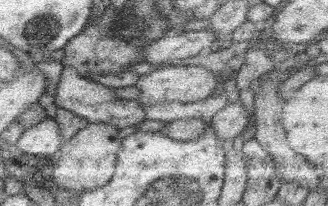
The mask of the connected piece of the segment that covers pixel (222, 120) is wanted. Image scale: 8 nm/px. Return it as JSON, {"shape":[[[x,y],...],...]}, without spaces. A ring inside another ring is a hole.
{"shape":[[[226,103],[217,110],[209,122],[217,139],[223,144],[235,145],[241,132],[246,128],[249,112],[239,103]]]}

